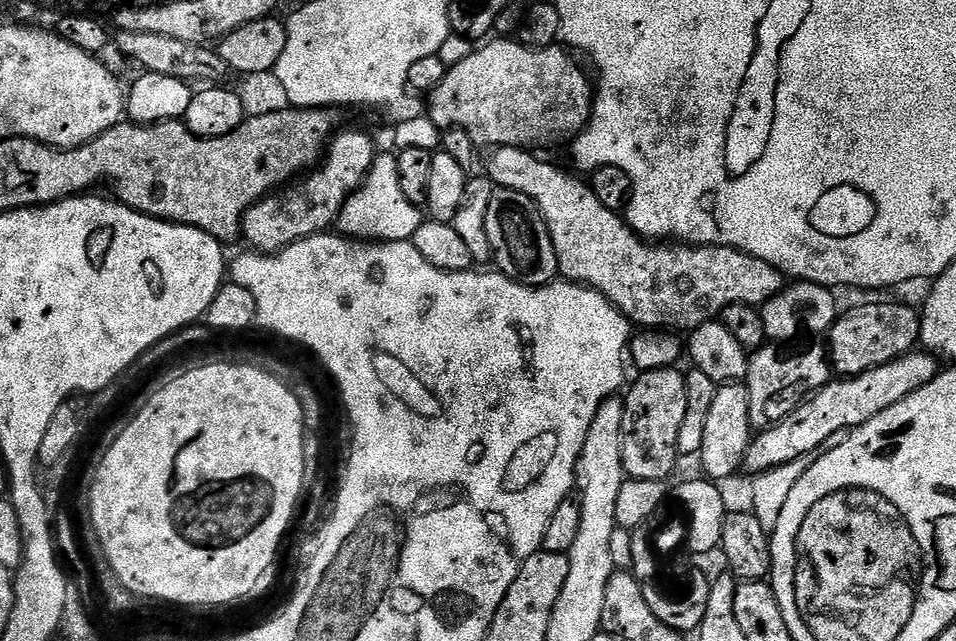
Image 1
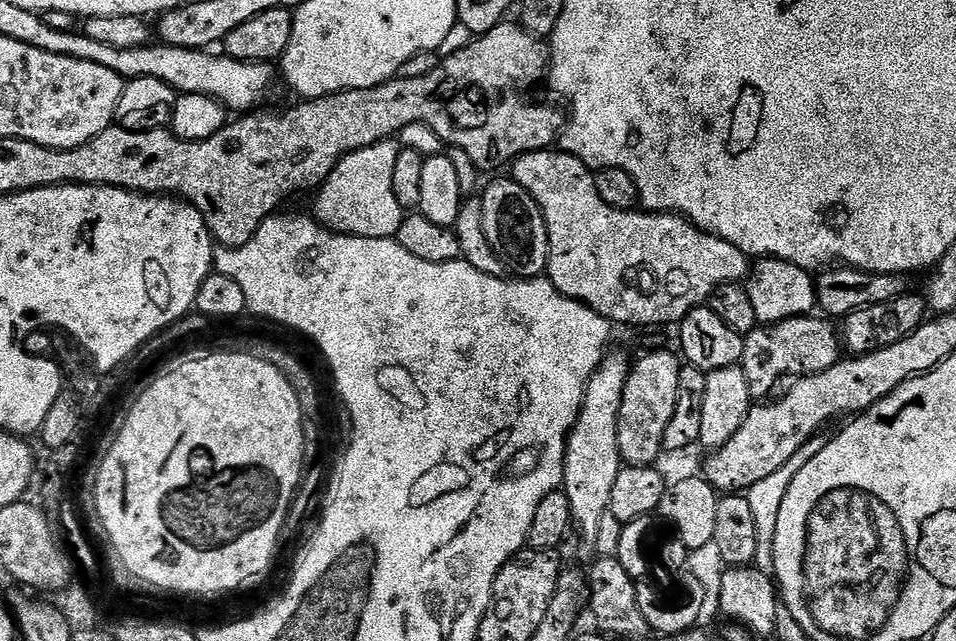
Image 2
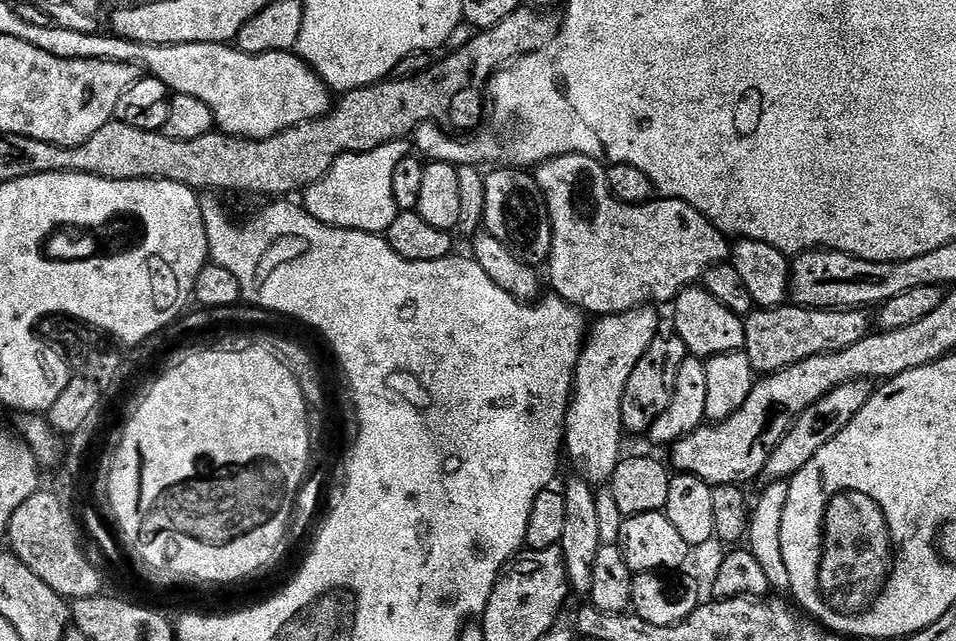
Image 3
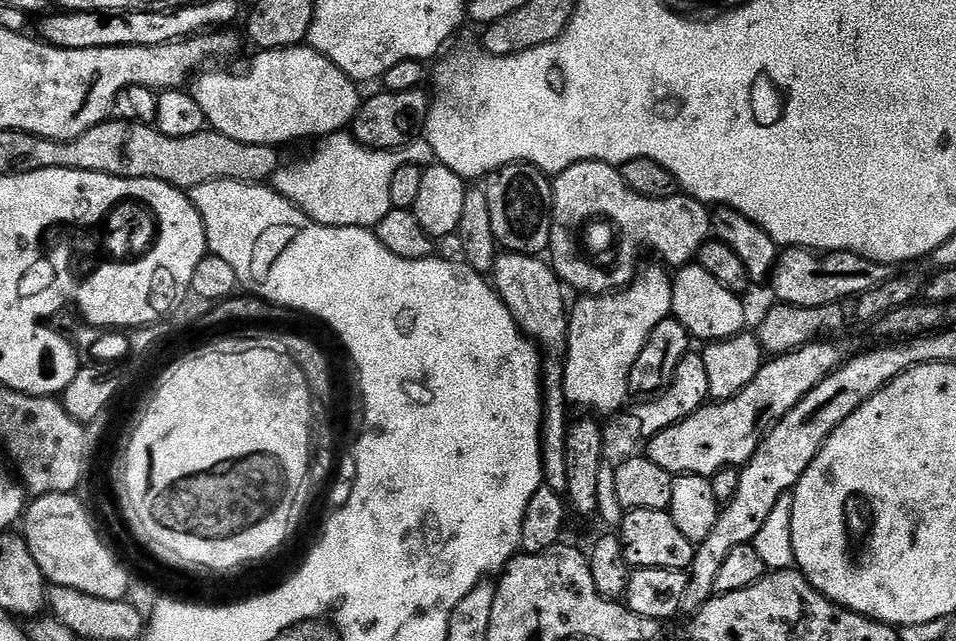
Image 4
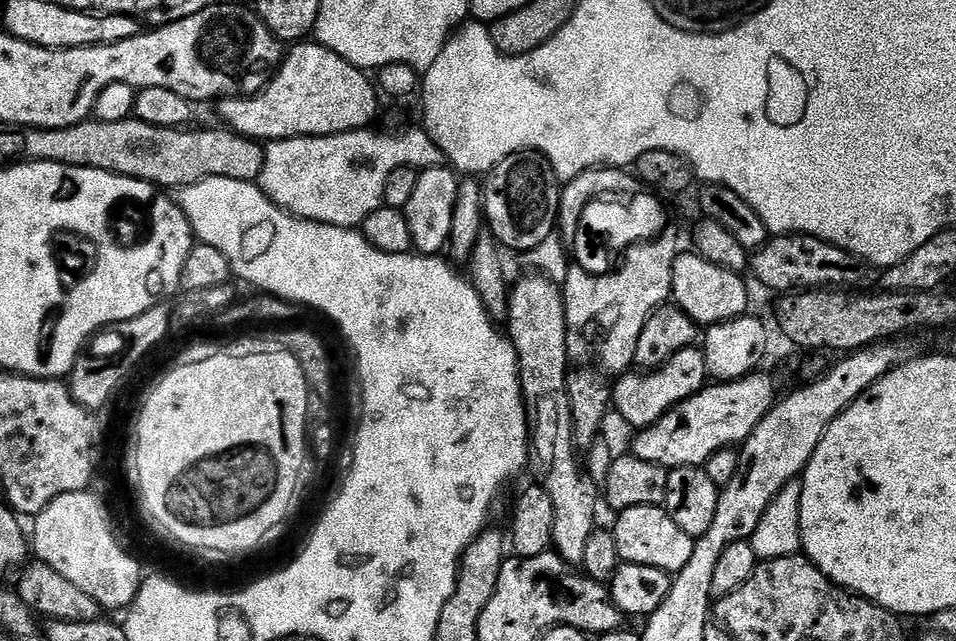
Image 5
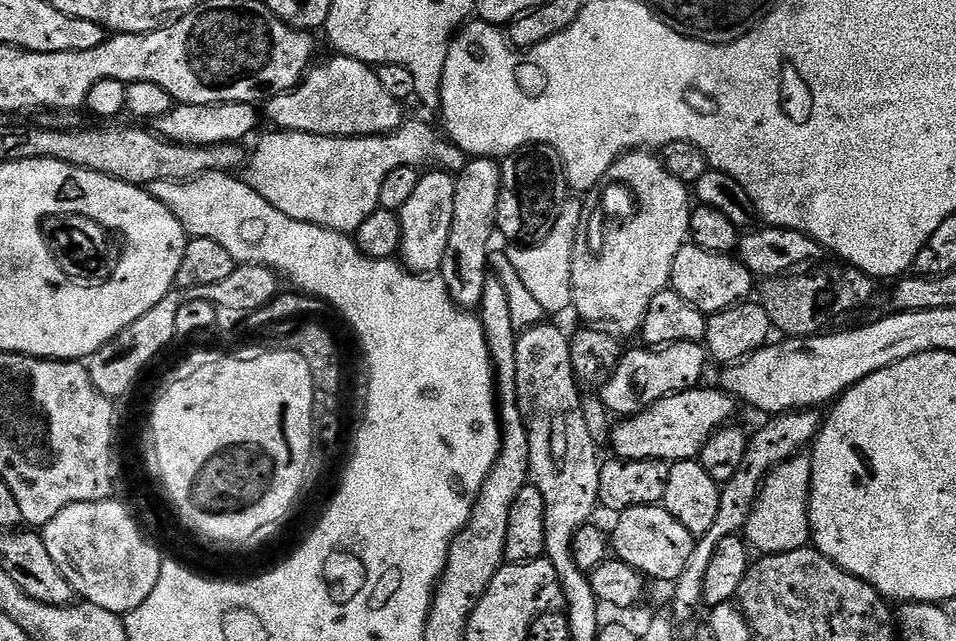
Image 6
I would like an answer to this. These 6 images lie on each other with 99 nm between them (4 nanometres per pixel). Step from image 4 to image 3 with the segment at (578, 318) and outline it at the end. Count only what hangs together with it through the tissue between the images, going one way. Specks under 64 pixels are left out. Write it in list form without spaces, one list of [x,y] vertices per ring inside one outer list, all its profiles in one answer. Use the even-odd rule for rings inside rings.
[[[641,306],[630,310],[629,312],[619,312],[613,316],[601,316],[595,321],[596,325],[591,325],[590,331],[587,333],[586,339],[584,341],[584,348],[580,351],[580,361],[576,367],[574,373],[574,387],[572,390],[572,400],[568,404],[568,413],[564,419],[564,442],[563,447],[566,449],[567,455],[568,452],[572,455],[572,460],[577,464],[578,467],[584,468],[580,469],[583,472],[583,475],[587,477],[593,485],[604,486],[609,483],[614,474],[614,470],[618,466],[618,462],[621,457],[621,444],[625,440],[625,431],[624,431],[624,419],[622,418],[622,398],[626,394],[626,382],[630,382],[630,374],[634,374],[634,366],[638,366],[638,362],[642,359],[642,354],[646,354],[646,350],[650,350],[650,342],[654,342],[654,338],[658,335],[661,335],[662,328],[660,328],[660,316],[656,312],[657,309],[652,306]]]

